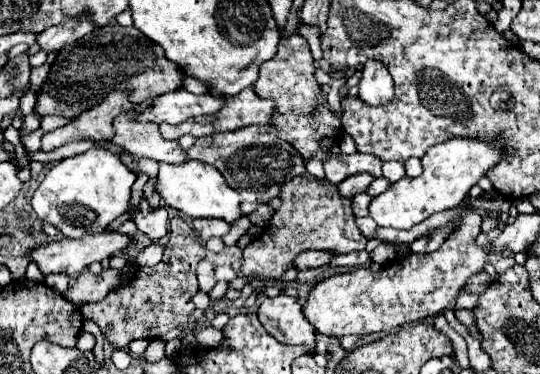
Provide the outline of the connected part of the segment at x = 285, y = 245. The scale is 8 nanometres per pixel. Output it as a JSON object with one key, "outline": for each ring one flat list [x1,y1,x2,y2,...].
{"outline":[[304,172,302,176,294,176,290,182,280,188,280,208,276,208,266,232,254,240,244,250,242,260,242,276,256,274,262,280,272,280,282,276,292,258,304,250,328,250,334,254,350,254,366,248,366,238,358,230,354,222,354,214,350,208,350,200,340,196,338,186,326,180,318,180,312,174]]}

